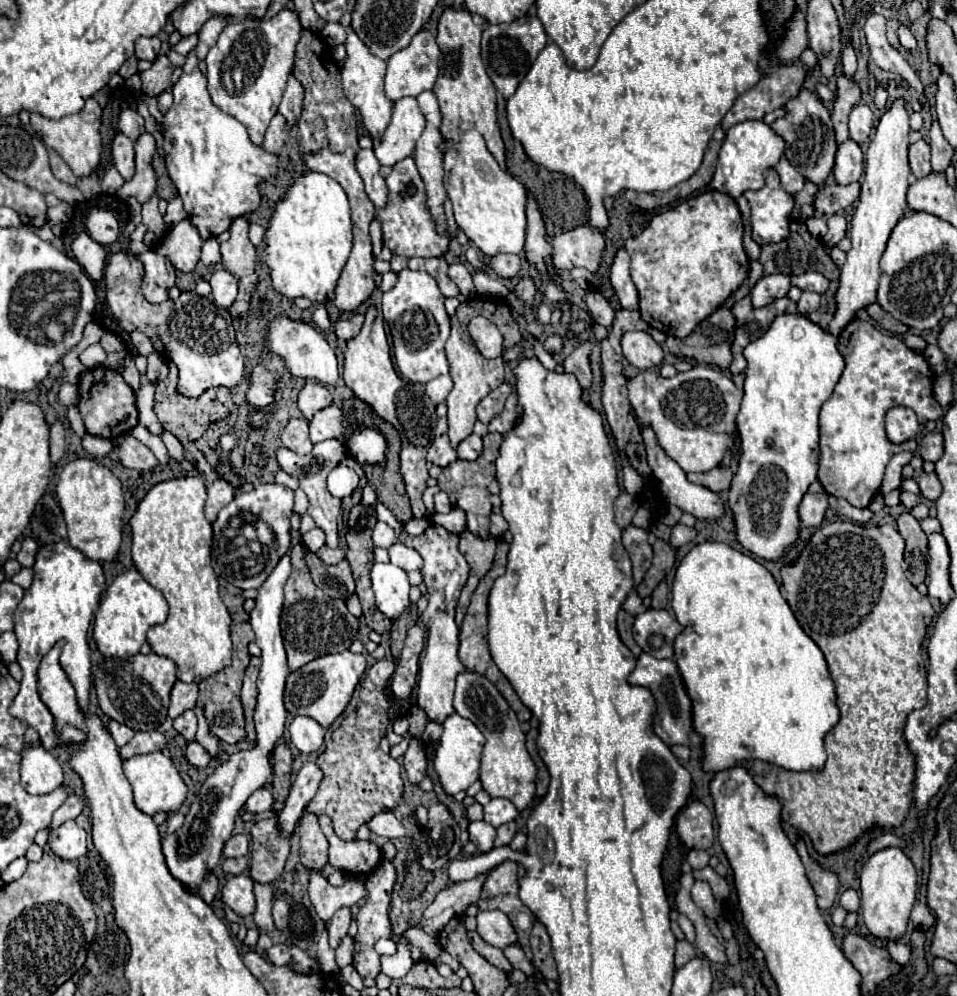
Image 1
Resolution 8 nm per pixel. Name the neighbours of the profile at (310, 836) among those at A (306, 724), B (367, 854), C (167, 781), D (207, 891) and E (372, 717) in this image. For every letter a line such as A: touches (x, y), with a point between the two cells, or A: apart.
A: apart
B: touches (324, 836)
C: apart
D: apart
E: touches (311, 813)

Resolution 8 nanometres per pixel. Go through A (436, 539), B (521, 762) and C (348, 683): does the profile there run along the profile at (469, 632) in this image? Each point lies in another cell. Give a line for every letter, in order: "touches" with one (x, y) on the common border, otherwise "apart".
A: touches (458, 649)
B: touches (498, 690)
C: apart

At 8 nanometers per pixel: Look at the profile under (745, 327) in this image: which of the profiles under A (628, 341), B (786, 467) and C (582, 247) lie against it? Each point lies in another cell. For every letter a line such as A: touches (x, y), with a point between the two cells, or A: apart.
A: apart
B: touches (761, 336)
C: apart

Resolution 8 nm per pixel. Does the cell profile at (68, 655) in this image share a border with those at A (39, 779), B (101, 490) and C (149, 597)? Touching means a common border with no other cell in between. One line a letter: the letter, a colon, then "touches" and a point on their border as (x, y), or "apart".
A: touches (44, 747)
B: touches (82, 553)
C: touches (99, 602)

